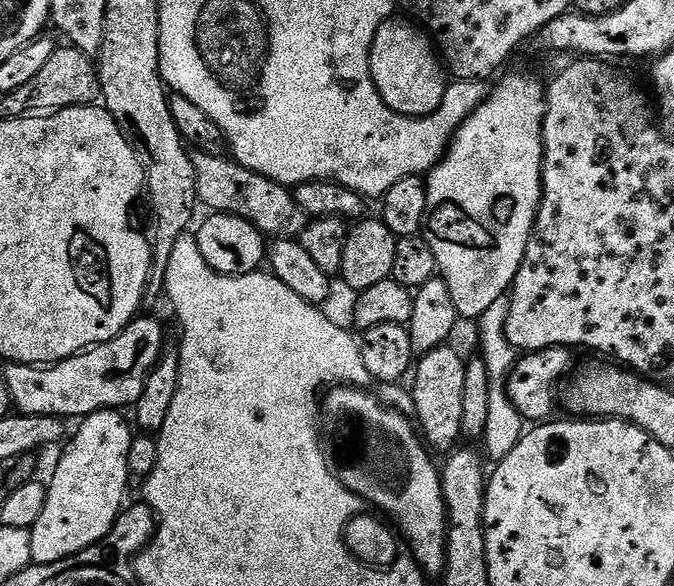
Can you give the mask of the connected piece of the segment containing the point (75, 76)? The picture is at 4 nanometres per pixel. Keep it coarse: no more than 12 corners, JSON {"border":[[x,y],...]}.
{"border":[[60,46],[3,115],[51,114],[100,99],[93,57]]}

